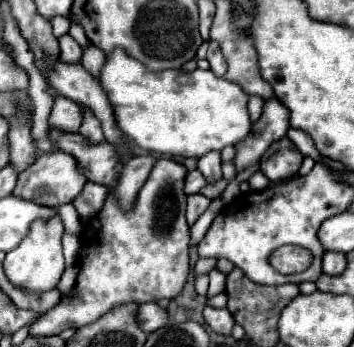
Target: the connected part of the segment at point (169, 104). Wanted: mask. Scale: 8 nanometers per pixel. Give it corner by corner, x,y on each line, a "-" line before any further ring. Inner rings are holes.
118,48
106,54
98,80
112,104
118,128
148,152
200,158
210,150
222,150
240,142
252,126
244,90
234,82
214,76
212,70
150,72

